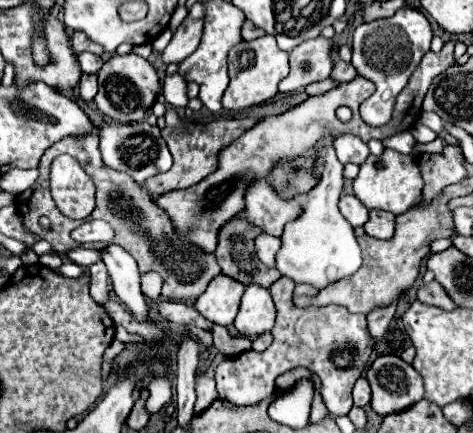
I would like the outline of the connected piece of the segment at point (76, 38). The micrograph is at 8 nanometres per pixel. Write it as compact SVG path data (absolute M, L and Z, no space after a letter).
M74 31L72 47L74 47L76 53L84 53L84 51L90 51L90 53L96 53L96 55L104 53L104 47L100 47L98 43L92 43L82 31Z

